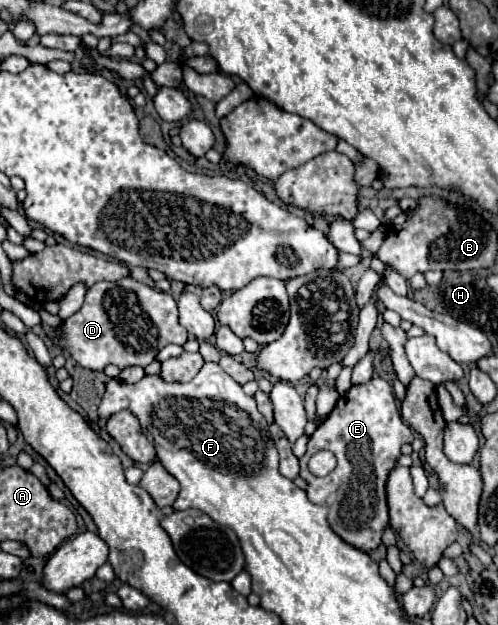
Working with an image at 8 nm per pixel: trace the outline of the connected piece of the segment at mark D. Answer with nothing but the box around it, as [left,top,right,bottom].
[54,277,186,371]

